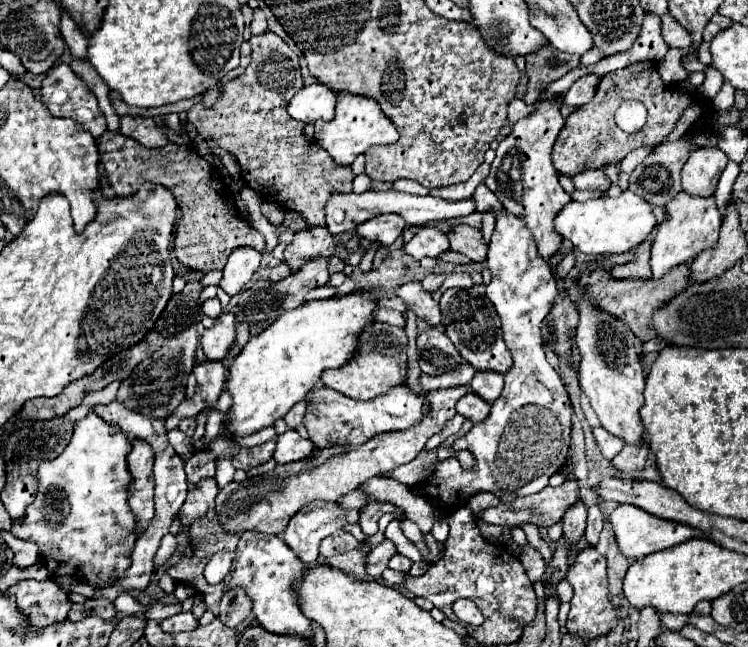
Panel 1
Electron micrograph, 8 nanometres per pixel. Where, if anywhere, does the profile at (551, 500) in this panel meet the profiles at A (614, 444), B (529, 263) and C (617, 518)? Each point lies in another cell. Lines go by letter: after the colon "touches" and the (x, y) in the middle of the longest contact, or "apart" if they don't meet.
A: apart
B: touches (509, 501)
C: apart

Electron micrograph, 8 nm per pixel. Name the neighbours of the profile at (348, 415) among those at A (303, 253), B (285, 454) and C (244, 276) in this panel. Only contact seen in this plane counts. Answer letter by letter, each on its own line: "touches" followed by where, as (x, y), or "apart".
A: apart
B: touches (312, 442)
C: apart

